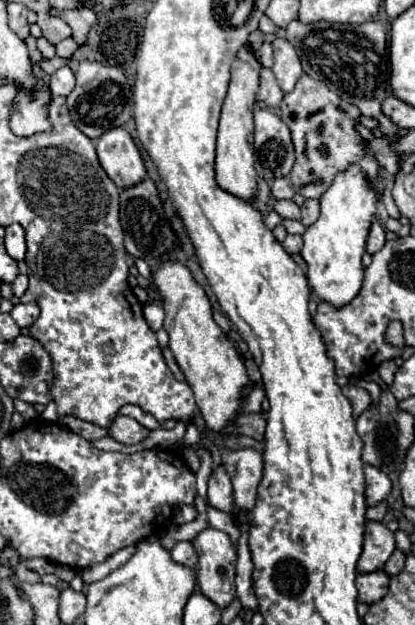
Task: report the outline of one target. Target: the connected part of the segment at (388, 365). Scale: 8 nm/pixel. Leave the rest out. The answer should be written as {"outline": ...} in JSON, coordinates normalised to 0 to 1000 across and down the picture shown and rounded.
{"outline":[[[940,576],[940,579],[920,579],[920,582],[911,586],[916,605],[930,611],[930,618],[945,618],[945,605],[949,605],[954,592],[959,592],[959,586],[954,586],[945,576]]]}

